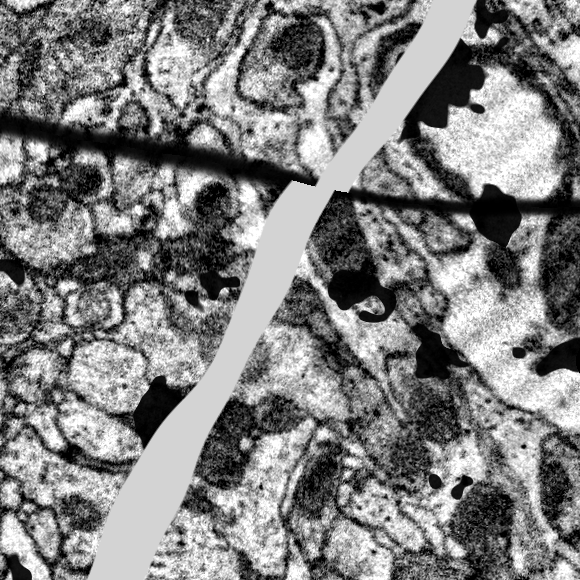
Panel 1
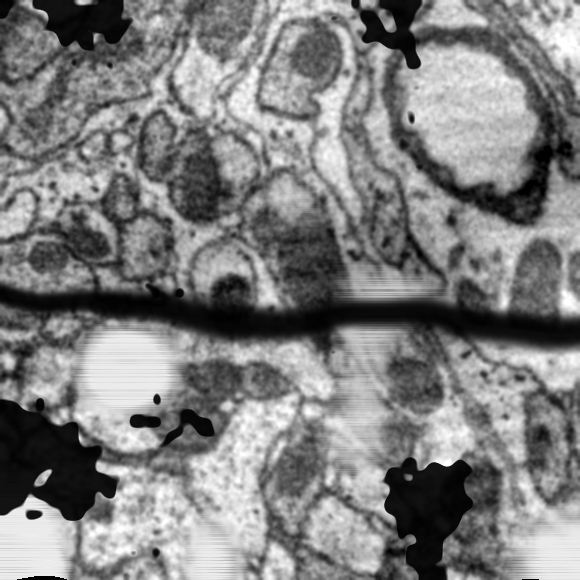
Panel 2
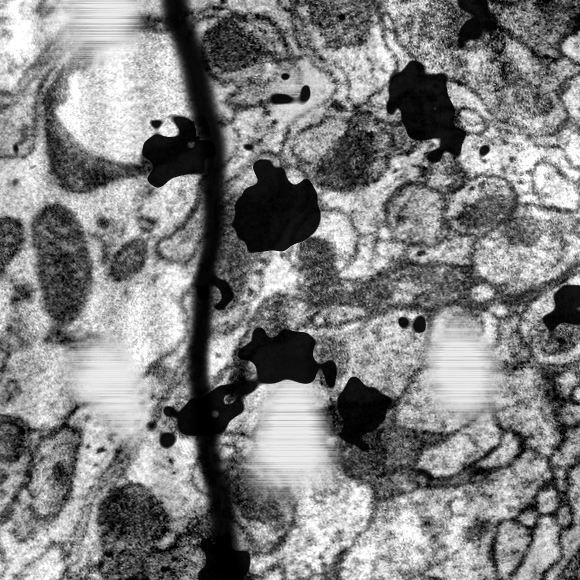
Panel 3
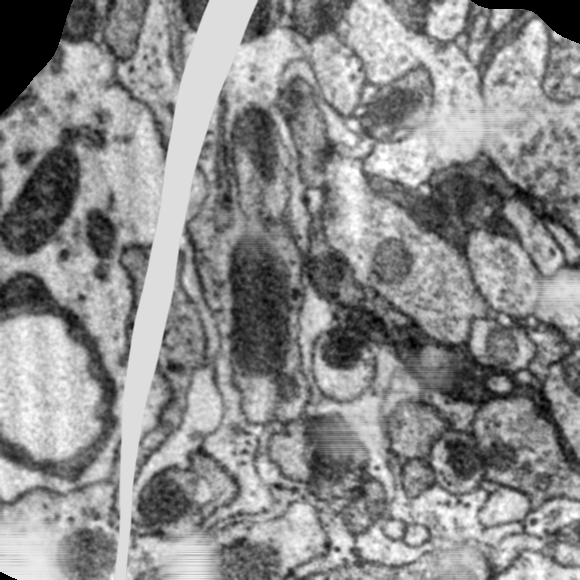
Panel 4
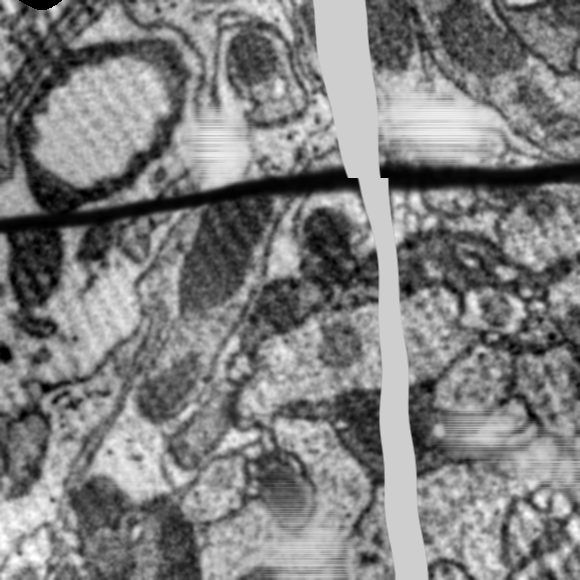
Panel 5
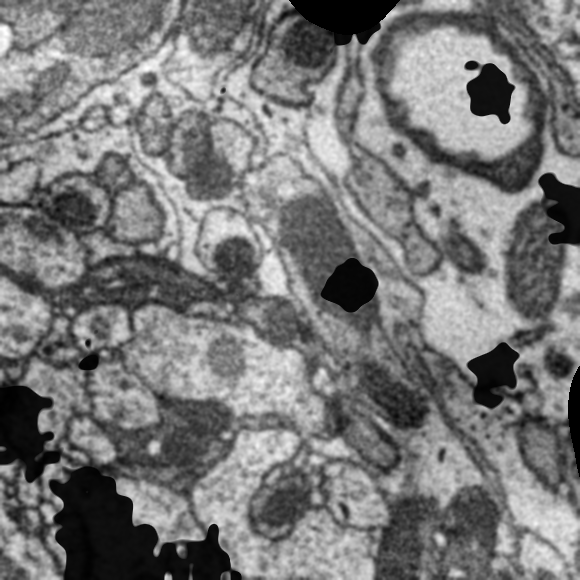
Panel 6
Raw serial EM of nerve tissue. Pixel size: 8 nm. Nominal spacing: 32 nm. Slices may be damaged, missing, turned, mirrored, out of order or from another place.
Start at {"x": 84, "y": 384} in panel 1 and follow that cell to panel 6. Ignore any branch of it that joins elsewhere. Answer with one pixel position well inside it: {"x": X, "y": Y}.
{"x": 120, "y": 399}

